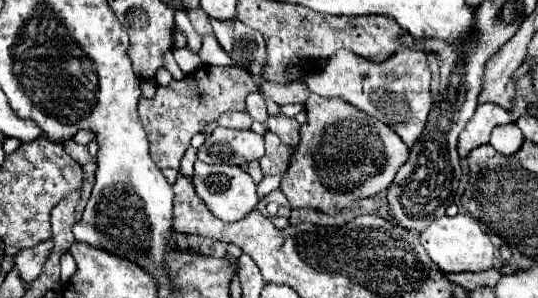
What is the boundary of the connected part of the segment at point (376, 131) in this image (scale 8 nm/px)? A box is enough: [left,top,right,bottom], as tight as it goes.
[281,94,409,214]

